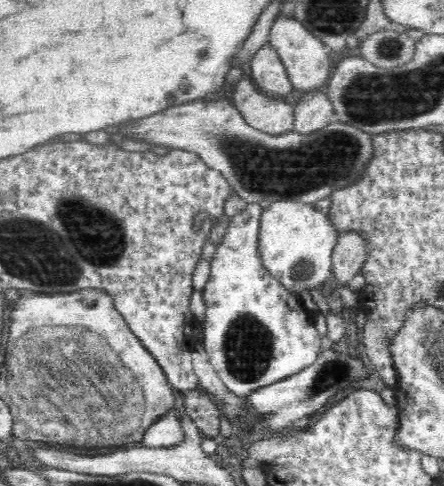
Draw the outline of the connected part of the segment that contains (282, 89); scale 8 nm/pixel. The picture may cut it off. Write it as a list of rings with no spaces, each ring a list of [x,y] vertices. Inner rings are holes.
[[[265,43],[257,54],[253,55],[250,65],[255,83],[263,91],[267,91],[269,96],[283,97],[293,90],[289,74],[286,73],[280,57],[269,43]]]

